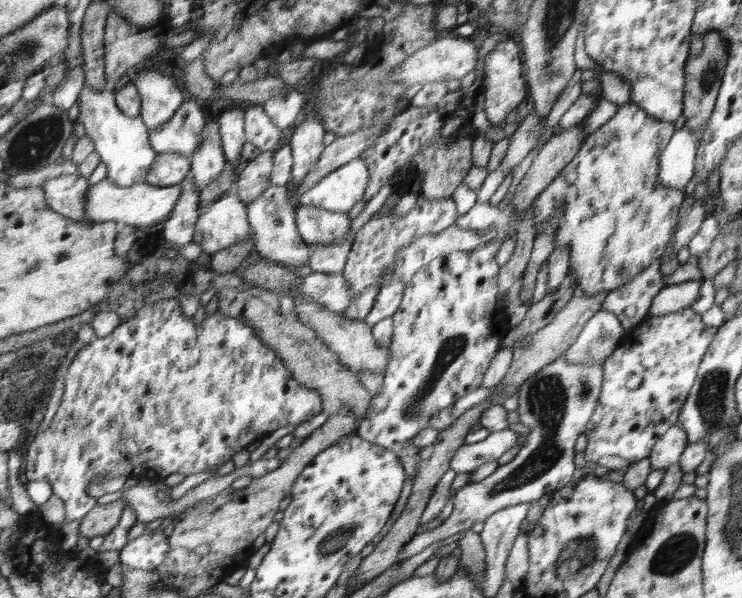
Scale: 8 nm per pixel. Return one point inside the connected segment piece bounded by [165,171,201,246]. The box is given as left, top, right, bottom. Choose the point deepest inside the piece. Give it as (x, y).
(180, 228)

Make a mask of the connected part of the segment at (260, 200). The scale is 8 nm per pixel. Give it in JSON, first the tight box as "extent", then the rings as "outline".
{"extent":[247,184,310,266],"outline":[[[271,184],[254,202],[247,205],[247,217],[253,232],[256,252],[278,263],[300,266],[308,262],[310,246],[302,240],[298,232],[295,209],[289,205],[289,189],[290,184],[279,187]]]}

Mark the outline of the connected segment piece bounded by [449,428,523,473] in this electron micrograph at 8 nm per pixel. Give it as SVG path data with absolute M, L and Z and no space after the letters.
M508 428L492 432L486 439L474 444L459 446L450 462L456 473L470 473L479 466L500 458L509 448L520 445L522 436Z

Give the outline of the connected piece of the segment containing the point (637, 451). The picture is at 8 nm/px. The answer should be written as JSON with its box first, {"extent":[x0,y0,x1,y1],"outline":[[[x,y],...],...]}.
{"extent":[583,307,718,463],"outline":[[[690,307],[653,319],[647,316],[635,329],[625,331],[616,350],[601,364],[601,391],[584,432],[584,436],[588,438],[587,447],[583,452],[586,460],[592,462],[602,457],[620,456],[632,463],[639,463],[648,458],[663,434],[676,425],[683,404],[698,378],[699,364],[716,334],[718,328],[706,326],[701,315],[693,312]]]}

